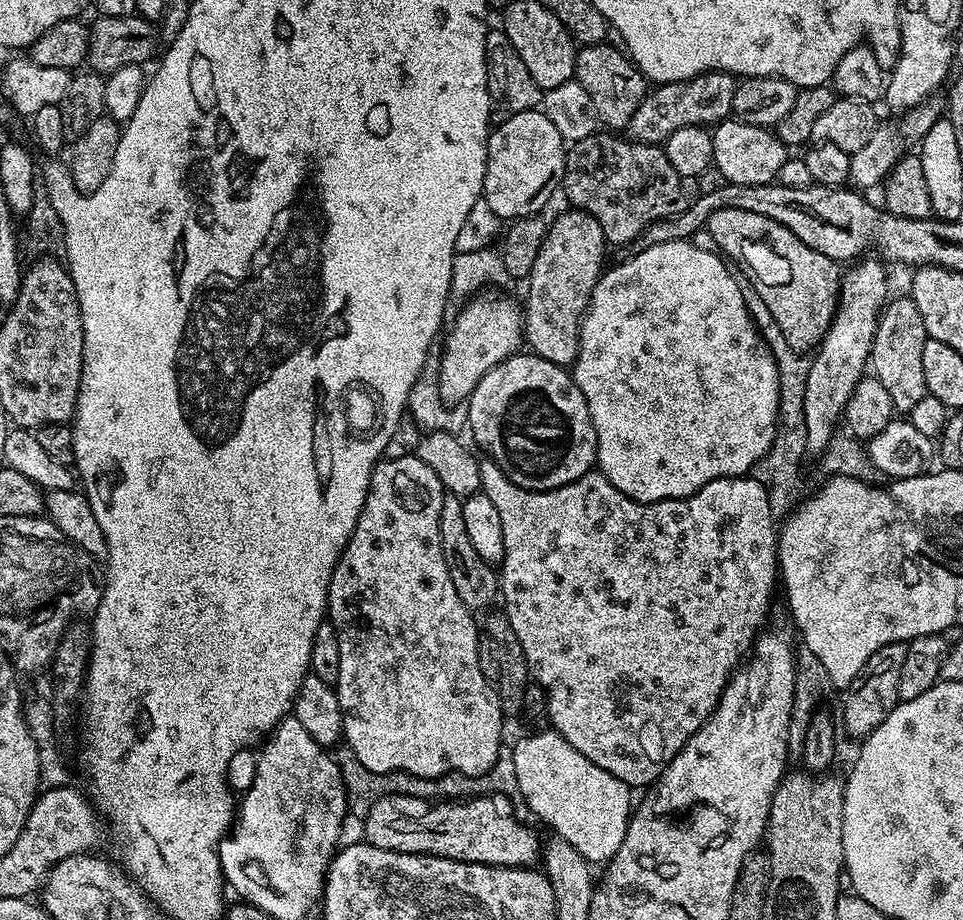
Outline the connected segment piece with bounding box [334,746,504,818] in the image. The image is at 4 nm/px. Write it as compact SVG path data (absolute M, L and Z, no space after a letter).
M347 746L337 747L334 752L334 759L340 768L340 777L348 795L349 813L353 817L356 815L356 818L363 818L370 810L370 806L374 806L374 802L378 802L378 798L383 796L413 796L429 802L439 802L442 800L462 800L474 796L492 796L493 794L500 794L496 792L500 792L504 788L503 782L500 781L499 771L496 770L487 772L484 776L463 776L453 772L450 776L439 776L436 780L423 780L405 772L378 774L366 770L366 766L362 766L362 762L358 762L354 750L350 750Z

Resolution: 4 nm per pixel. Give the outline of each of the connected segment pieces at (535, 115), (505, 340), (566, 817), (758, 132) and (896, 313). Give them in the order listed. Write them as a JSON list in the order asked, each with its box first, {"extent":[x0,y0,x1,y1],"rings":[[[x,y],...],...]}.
[{"extent":[482,110,566,222],"rings":[[[543,110],[514,112],[503,119],[488,134],[482,198],[501,221],[511,222],[545,211],[548,199],[558,192],[564,178],[566,142]]]},{"extent":[438,290,525,406],"rings":[[[488,290],[472,296],[463,305],[465,308],[457,314],[452,329],[451,324],[447,329],[448,337],[447,332],[443,337],[438,388],[441,390],[441,398],[448,406],[463,405],[485,374],[506,358],[517,355],[525,343],[521,305],[517,301],[515,304],[510,297],[499,294],[499,291]]]},{"extent":[512,730,634,866],"rings":[[[554,730],[548,732],[536,732],[533,736],[524,736],[512,748],[512,772],[516,775],[516,788],[520,791],[522,799],[528,803],[528,808],[541,820],[544,824],[549,824],[553,828],[555,835],[559,839],[570,842],[570,846],[574,846],[574,850],[578,850],[578,854],[582,854],[582,858],[588,860],[589,865],[599,866],[607,865],[609,860],[614,858],[614,854],[618,854],[618,846],[622,846],[622,838],[626,838],[626,830],[628,829],[628,818],[634,811],[634,796],[633,789],[629,788],[618,778],[614,778],[614,774],[610,774],[606,770],[602,770],[602,766],[594,766],[594,762],[590,762],[590,758],[584,757],[583,754],[578,754],[578,750],[574,750],[574,746],[570,746],[570,742],[566,742],[566,738],[562,738]]]},{"extent":[711,118,790,186],"rings":[[[735,118],[721,120],[711,129],[714,142],[712,163],[722,170],[729,184],[742,186],[762,186],[771,184],[779,177],[783,164],[790,158],[790,149],[784,144],[772,128],[763,128],[747,124]]]},{"extent":[870,294,928,414],"rings":[[[904,294],[901,300],[889,299],[880,314],[880,321],[876,323],[870,372],[890,393],[890,402],[897,413],[910,414],[914,406],[918,406],[918,402],[922,402],[922,398],[928,395],[926,377],[922,370],[922,350],[928,340],[926,326],[922,326],[922,313],[918,311],[911,295]]]}]

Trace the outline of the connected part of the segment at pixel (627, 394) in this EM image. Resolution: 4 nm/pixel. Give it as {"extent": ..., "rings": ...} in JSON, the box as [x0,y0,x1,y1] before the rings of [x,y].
{"extent":[570,240,779,504],"rings":[[[675,240],[674,242],[662,242],[658,246],[650,246],[646,250],[629,255],[629,260],[624,260],[621,264],[616,264],[607,269],[601,275],[600,281],[596,283],[596,289],[592,292],[592,298],[588,303],[588,310],[584,313],[584,321],[580,324],[580,349],[576,355],[576,363],[571,365],[570,371],[572,379],[576,381],[578,390],[582,390],[582,398],[586,398],[586,406],[590,410],[590,418],[594,422],[594,430],[598,438],[596,447],[596,463],[598,471],[610,481],[622,494],[626,494],[631,500],[637,500],[643,504],[653,504],[659,500],[677,500],[683,496],[693,496],[702,486],[714,482],[723,476],[742,476],[751,473],[752,467],[763,458],[768,450],[771,449],[771,442],[776,434],[776,415],[779,408],[779,370],[776,368],[775,358],[768,345],[758,331],[758,324],[753,320],[742,293],[738,290],[733,273],[726,268],[723,259],[715,252],[700,250],[691,240]]]}

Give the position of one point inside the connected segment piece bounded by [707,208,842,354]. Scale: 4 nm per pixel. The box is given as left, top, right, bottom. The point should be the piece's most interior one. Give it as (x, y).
(801, 288)

